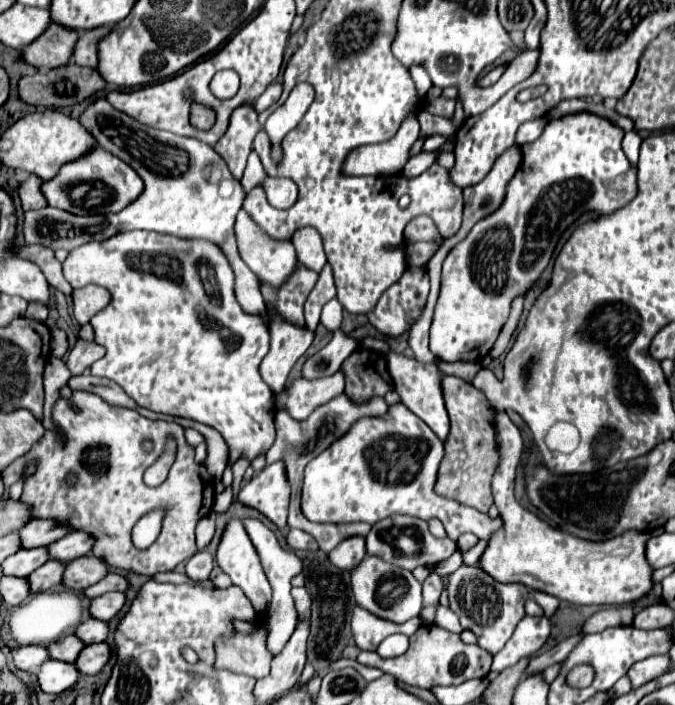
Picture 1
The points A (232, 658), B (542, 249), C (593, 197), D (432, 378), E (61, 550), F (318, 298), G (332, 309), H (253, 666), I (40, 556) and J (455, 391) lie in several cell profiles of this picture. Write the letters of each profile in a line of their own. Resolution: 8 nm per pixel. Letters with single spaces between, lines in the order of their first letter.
A H
B C
D
E
F
G
I
J

